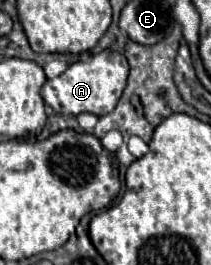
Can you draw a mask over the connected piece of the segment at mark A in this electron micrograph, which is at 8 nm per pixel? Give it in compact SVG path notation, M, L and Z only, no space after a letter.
M103 50L85 62L71 64L61 76L53 78L51 84L57 92L63 114L71 114L71 116L77 116L81 112L91 112L95 116L109 114L117 106L117 100L127 84L129 66L125 64L127 64L127 58L121 52Z

